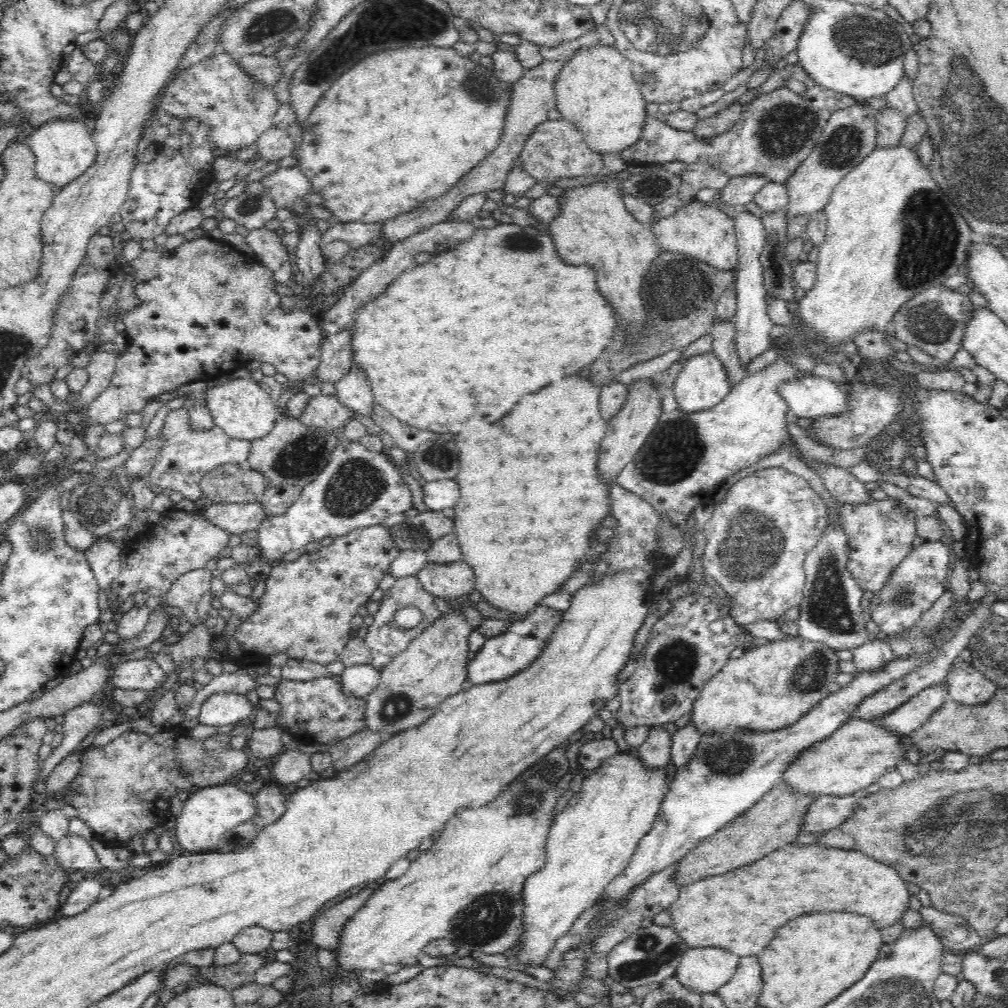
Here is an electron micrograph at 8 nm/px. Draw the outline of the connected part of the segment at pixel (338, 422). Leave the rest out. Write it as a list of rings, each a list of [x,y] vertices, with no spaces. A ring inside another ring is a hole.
[[[318,395],[308,401],[306,410],[298,419],[306,427],[339,432],[352,419],[352,413],[338,401],[336,395]]]

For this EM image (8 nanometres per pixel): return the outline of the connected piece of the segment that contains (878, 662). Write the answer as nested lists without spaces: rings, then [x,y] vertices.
[[[873,636],[862,646],[852,650],[852,662],[856,667],[855,676],[882,672],[894,660],[891,646],[879,636]]]

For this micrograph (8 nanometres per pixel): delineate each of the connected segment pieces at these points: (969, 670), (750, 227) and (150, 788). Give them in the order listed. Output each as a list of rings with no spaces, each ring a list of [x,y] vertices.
[[[962,660],[953,663],[943,682],[946,684],[948,699],[965,706],[988,704],[999,688]]]
[[[737,214],[735,218],[735,234],[738,237],[739,256],[737,259],[735,284],[736,289],[736,314],[733,324],[736,332],[736,348],[739,352],[740,360],[744,366],[746,362],[754,360],[769,349],[772,337],[770,333],[774,322],[767,313],[768,303],[766,303],[766,288],[764,273],[761,266],[761,256],[766,248],[767,235],[763,220],[754,214]]]
[[[184,729],[167,731],[154,736],[140,734],[134,730],[124,732],[106,746],[93,744],[83,752],[78,776],[61,795],[71,800],[71,805],[78,811],[82,819],[94,832],[95,836],[105,841],[110,847],[120,848],[134,834],[146,836],[158,824],[164,824],[170,809],[170,798],[178,790],[196,792],[197,789],[218,784],[237,776],[248,764],[248,754],[244,750],[232,750],[228,747],[229,734],[214,734],[206,740],[195,742]]]

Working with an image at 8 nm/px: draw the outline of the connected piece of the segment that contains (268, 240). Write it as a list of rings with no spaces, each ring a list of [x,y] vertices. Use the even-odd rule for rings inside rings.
[[[264,227],[250,231],[245,242],[252,248],[257,260],[274,274],[277,284],[295,285],[294,261],[281,239],[282,236],[275,231]]]

